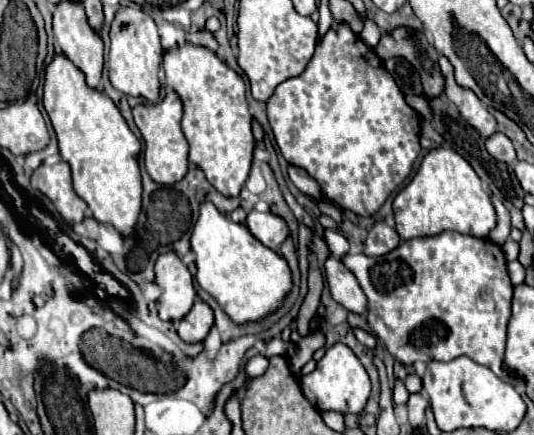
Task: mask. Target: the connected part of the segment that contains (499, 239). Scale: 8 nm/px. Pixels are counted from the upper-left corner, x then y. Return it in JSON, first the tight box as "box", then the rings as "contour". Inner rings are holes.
{"box":[489,202,511,246],"contour":[[[495,202],[495,210],[497,210],[497,226],[495,230],[491,232],[489,240],[495,242],[497,246],[501,246],[507,238],[509,238],[509,230],[511,230],[511,224],[509,224],[509,212],[507,208],[499,208],[501,202]]]}

